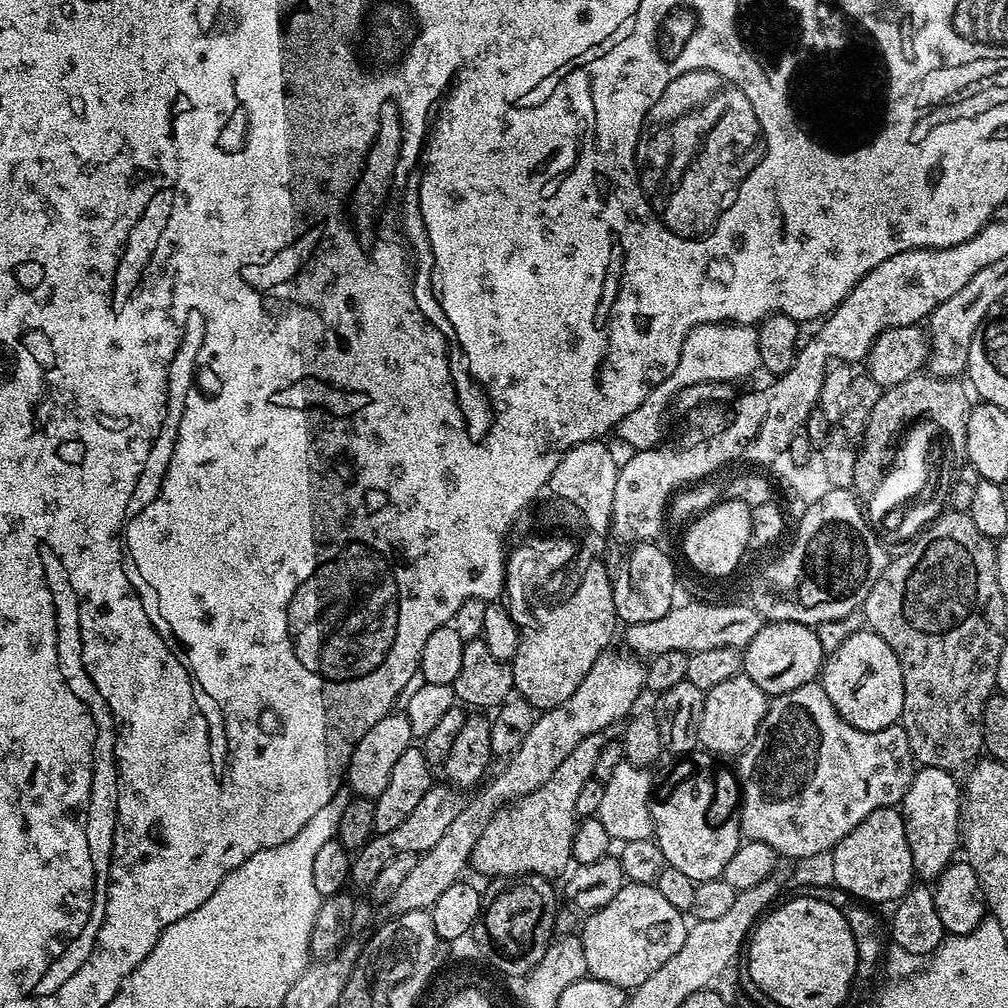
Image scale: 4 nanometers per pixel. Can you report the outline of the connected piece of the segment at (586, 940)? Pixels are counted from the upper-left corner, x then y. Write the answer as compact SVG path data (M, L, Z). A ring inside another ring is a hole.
M626 882L606 906L602 906L597 912L587 913L582 924L582 931L579 933L581 944L586 954L587 975L593 980L610 982L614 986L631 990L642 986L658 966L666 966L678 950L682 950L682 942L686 942L690 924L685 913L679 912L663 894L658 894L655 883L634 884Z

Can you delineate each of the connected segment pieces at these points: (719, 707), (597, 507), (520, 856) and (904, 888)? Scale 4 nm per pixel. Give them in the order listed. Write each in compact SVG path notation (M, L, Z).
M738 675L721 682L704 694L702 722L698 722L698 744L708 752L717 752L720 756L732 756L744 752L768 709L770 697L755 684L749 676Z
M603 439L587 440L578 446L574 446L554 466L554 474L548 480L547 491L557 496L557 501L569 504L579 512L579 519L588 523L588 528L596 536L601 538L609 535L612 526L612 507L614 506L614 486L618 482L620 468L614 464L607 443Z
M601 734L582 738L574 754L570 754L570 758L566 758L566 762L554 770L552 777L542 787L499 808L486 822L474 846L471 867L485 872L488 878L526 874L556 878L560 871L563 873L573 863L572 843L578 823L574 801L578 799L585 782L593 779L594 762L605 741Z
M899 807L879 808L874 810L874 814L866 814L866 818L862 818L862 822L858 822L858 826L854 826L854 830L846 834L846 838L839 840L831 852L834 858L835 887L849 892L857 901L867 902L872 906L884 904L887 900L898 902L908 893L909 888L913 887L914 873L910 842L906 842L906 826Z

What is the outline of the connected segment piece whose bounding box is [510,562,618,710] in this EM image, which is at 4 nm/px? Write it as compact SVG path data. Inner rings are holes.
M601 562L588 564L580 581L553 608L535 609L535 623L521 635L516 656L510 661L513 689L537 710L562 706L578 682L590 674L597 658L609 651L618 621L612 581Z

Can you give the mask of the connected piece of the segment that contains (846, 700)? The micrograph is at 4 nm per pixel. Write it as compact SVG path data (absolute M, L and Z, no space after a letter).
M871 630L850 634L850 638L846 638L846 642L825 659L822 683L840 717L858 730L882 730L897 723L904 709L902 666L894 650Z

